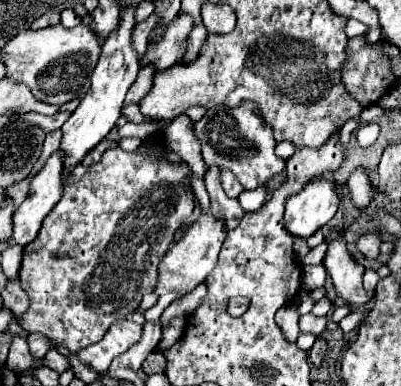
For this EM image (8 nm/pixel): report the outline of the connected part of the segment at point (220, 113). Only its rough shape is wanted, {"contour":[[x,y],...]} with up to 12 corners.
{"contour":[[253,103],[211,107],[195,123],[205,165],[247,191],[285,169]]}

